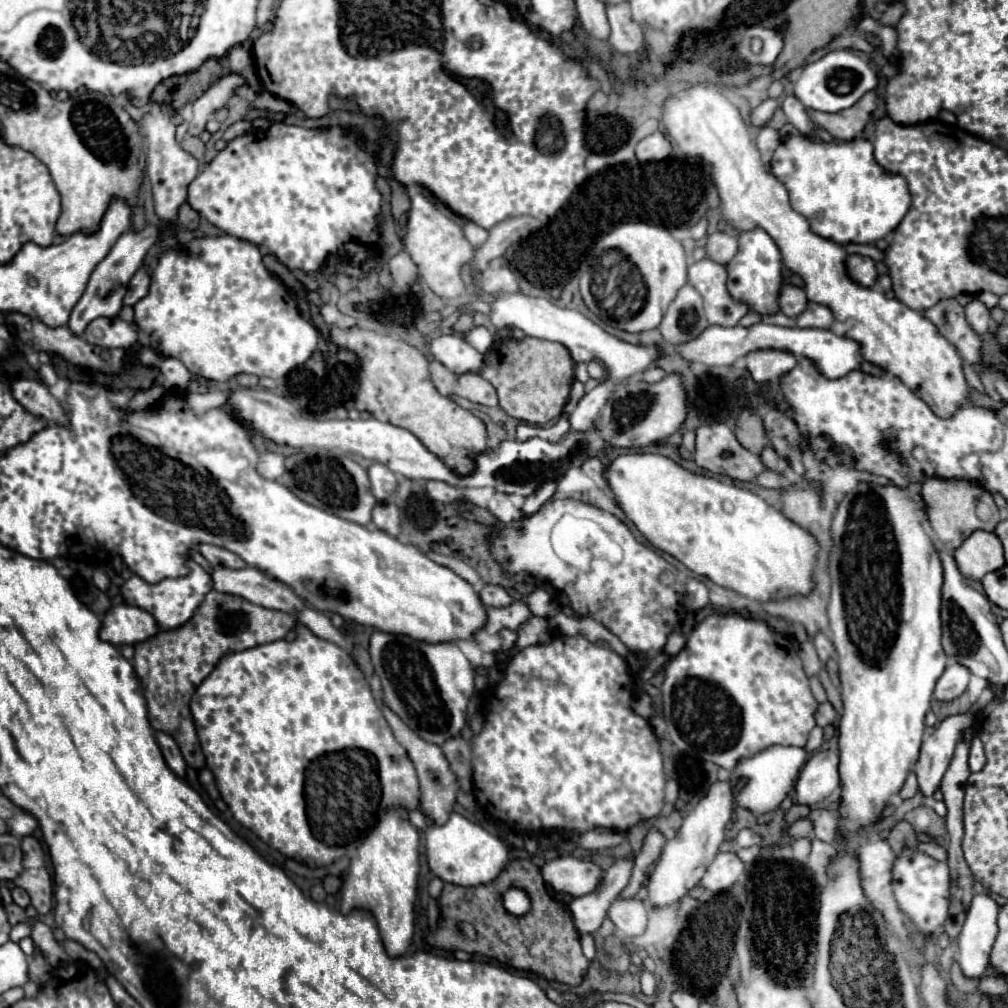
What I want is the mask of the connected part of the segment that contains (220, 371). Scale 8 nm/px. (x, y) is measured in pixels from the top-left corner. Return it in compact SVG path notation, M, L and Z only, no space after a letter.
M216 236L216 238L198 238L198 240L192 240L188 242L186 246L178 248L178 250L168 250L160 256L158 260L158 266L154 268L152 272L152 282L150 282L150 290L148 290L148 296L142 298L138 304L134 304L134 324L138 326L138 330L146 332L148 338L150 338L150 344L156 352L164 354L164 356L174 356L178 360L182 360L182 364L192 372L196 374L198 378L206 378L206 380L212 380L212 382L226 382L230 378L234 378L236 374L254 374L258 378L262 376L268 376L268 378L284 378L290 370L294 370L296 366L302 366L310 356L312 352L316 350L316 344L318 344L318 330L306 322L300 314L298 314L298 308L296 308L296 298L288 292L288 288L276 278L272 276L264 262L262 262L262 254L260 250L250 244L250 242L244 242L244 240L238 240L234 236Z

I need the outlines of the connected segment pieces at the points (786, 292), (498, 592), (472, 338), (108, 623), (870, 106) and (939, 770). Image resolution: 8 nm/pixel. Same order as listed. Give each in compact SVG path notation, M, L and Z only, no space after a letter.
M788 282L782 284L782 292L778 294L780 312L784 312L790 318L796 318L806 308L806 304L808 304L808 298L806 298L806 294L804 294L802 288L792 286Z
M484 586L484 590L480 592L480 598L486 606L494 606L494 608L510 606L514 602L514 598L500 586Z
M474 326L470 332L466 332L464 338L466 338L466 342L472 344L478 352L488 352L490 346L492 346L492 342L494 342L494 336L492 336L490 330L484 328L484 326Z
M120 604L106 610L102 616L100 638L114 646L136 644L158 632L158 624L152 614L142 608Z
M868 92L866 96L862 96L862 100L858 100L858 104L854 104L854 108L846 108L846 110L836 112L836 114L808 110L808 114L818 128L824 128L834 138L854 140L862 134L874 108L876 108L876 94Z
M974 708L966 714L948 716L936 726L934 734L922 742L920 756L914 762L912 770L918 776L918 784L924 796L932 796L934 790L940 786L940 780L952 760L954 748L962 738L962 732L974 724L974 716Z

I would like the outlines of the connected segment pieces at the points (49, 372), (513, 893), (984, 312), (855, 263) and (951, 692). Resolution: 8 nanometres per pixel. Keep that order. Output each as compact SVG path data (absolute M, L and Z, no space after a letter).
M42 364L42 366L38 368L38 374L40 374L40 378L42 378L42 382L44 382L46 386L56 384L56 380L58 380L58 376L56 376L54 368L52 368L52 366L48 366L48 364Z
M508 888L502 894L502 902L504 902L504 908L514 916L524 916L530 910L530 896L526 896L522 888Z
M972 300L966 306L966 320L978 336L986 336L990 332L990 312L982 302Z
M860 254L846 256L846 272L850 272L850 276L854 276L854 280L858 280L858 284L862 284L866 288L874 286L876 278L878 278L872 258L860 256Z
M962 664L948 666L944 670L944 674L940 676L940 680L936 682L934 698L940 702L948 702L948 700L958 698L966 690L968 680L970 680L970 670L966 666L962 666Z

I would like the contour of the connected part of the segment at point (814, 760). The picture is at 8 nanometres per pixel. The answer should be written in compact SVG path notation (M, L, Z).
M822 750L808 758L796 780L796 798L800 804L816 806L840 788L838 762L838 754L832 750Z

